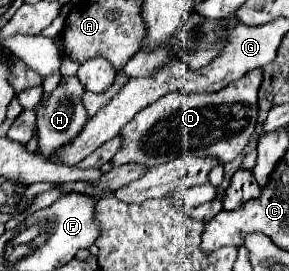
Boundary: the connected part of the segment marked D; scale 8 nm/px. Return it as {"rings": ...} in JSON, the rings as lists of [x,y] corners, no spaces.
{"rings":[[[260,68],[244,74],[232,86],[224,86],[216,94],[184,94],[170,92],[160,100],[148,104],[122,128],[122,148],[112,158],[114,166],[138,162],[144,166],[164,164],[182,154],[216,156],[222,164],[238,158],[256,130],[258,118],[258,90],[264,72]]]}

